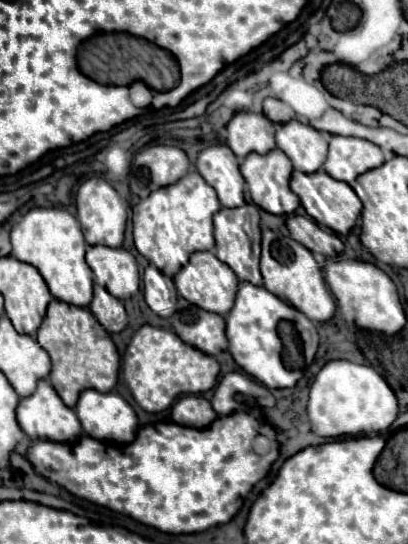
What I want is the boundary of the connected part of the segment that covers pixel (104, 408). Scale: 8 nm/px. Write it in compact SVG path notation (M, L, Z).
M85 389L79 395L75 413L83 433L99 441L131 443L137 431L137 415L131 405L117 393L99 393Z

